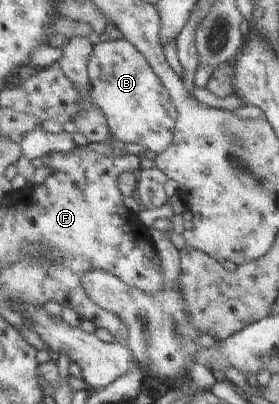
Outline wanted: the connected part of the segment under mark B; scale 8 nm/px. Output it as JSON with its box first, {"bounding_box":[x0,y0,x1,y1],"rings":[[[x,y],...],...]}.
{"bounding_box":[88,40,179,155],"rings":[[[129,40],[99,42],[93,47],[88,65],[90,96],[106,116],[112,136],[124,144],[139,144],[157,155],[166,152],[174,142],[179,114],[156,70]]]}

